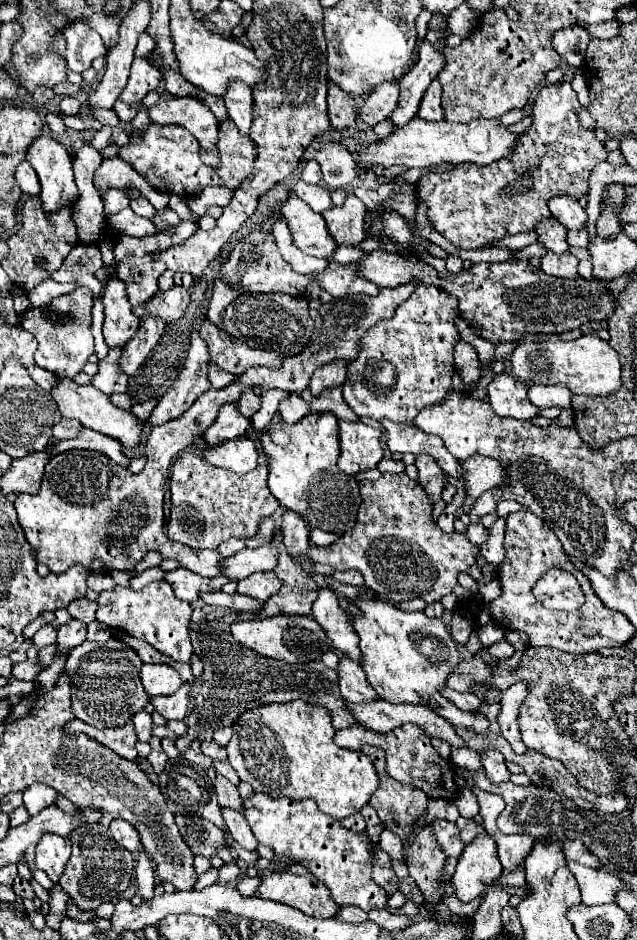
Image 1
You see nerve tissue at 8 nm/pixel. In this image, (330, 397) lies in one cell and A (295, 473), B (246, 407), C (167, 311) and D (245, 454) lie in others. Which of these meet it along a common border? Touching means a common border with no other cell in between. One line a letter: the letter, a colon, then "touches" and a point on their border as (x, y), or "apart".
A: touches (325, 412)
B: apart
C: apart
D: apart

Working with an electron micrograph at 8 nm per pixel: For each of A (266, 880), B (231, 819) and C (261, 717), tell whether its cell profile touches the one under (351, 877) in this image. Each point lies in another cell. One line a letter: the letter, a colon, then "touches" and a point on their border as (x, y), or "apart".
A: touches (326, 887)
B: touches (250, 827)
C: touches (300, 799)

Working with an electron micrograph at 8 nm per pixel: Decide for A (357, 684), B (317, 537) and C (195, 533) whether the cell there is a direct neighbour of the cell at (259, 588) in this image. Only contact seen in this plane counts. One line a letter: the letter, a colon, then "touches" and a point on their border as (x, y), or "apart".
A: apart
B: apart
C: apart

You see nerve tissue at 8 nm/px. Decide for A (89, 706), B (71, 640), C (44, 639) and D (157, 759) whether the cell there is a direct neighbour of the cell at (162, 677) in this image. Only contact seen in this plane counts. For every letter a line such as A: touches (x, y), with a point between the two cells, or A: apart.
A: touches (142, 683)
B: apart
C: apart
D: apart

